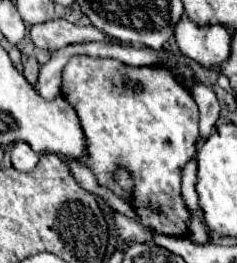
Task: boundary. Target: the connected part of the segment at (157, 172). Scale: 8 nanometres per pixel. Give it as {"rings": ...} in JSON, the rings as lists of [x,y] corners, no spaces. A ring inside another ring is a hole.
{"rings":[[[73,56],[63,68],[61,94],[73,106],[87,138],[83,162],[95,174],[99,186],[109,188],[135,210],[135,218],[113,212],[119,238],[125,244],[133,244],[151,242],[153,232],[189,236],[191,214],[181,196],[181,170],[197,152],[199,110],[191,92],[163,66],[131,68],[111,58]],[[119,80],[123,84],[135,80],[139,90],[117,90],[115,84]],[[119,168],[125,168],[133,178],[129,196],[115,182],[113,174]]]}

